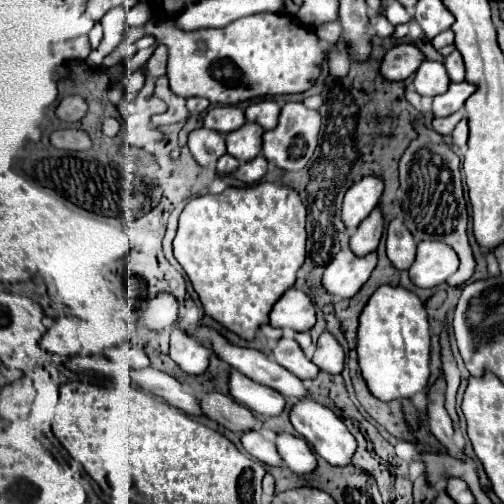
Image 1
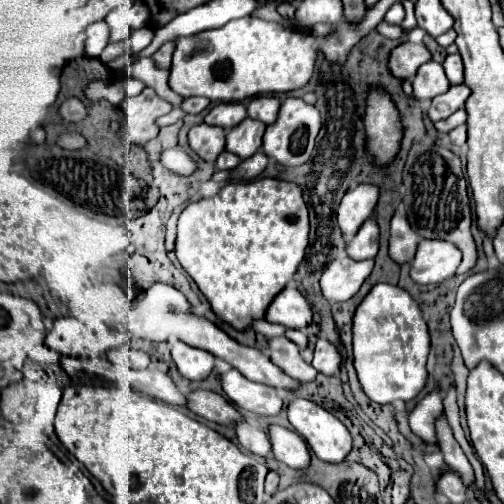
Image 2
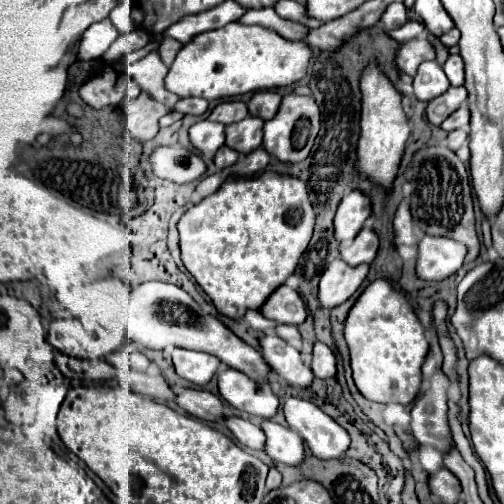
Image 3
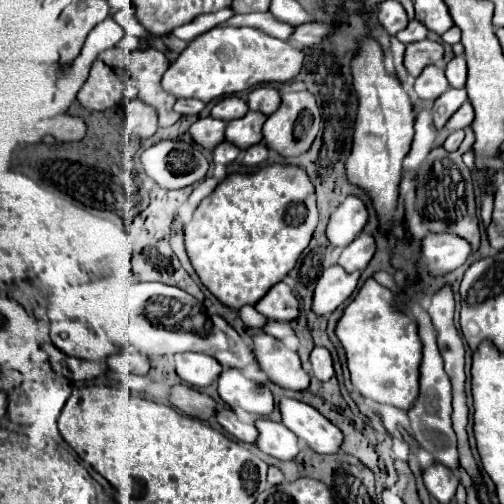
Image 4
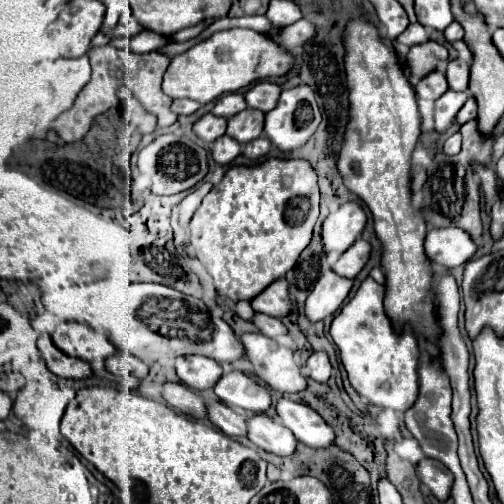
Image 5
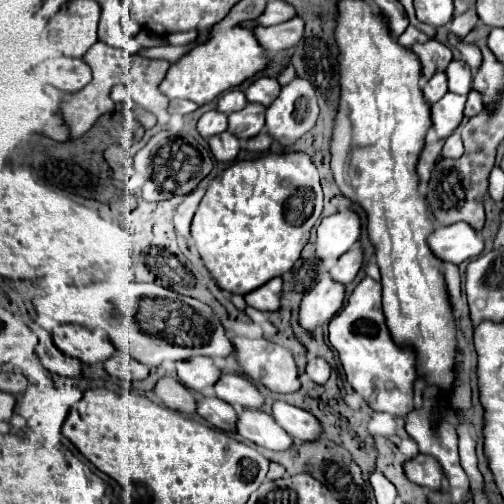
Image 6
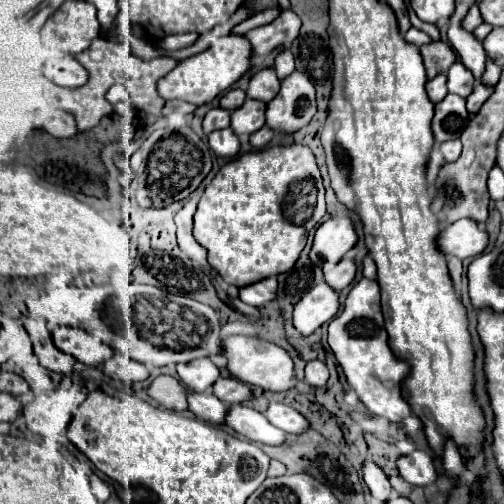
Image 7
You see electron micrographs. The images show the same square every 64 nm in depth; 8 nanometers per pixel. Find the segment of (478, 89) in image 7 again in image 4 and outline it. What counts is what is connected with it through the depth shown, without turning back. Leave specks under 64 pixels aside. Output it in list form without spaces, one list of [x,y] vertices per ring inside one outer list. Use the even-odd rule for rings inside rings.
[[[466,102],[464,106],[460,106],[460,108],[452,114],[452,118],[446,122],[446,128],[450,128],[450,130],[468,128],[468,126],[472,124],[472,120],[474,120],[474,110],[472,110],[470,102]]]

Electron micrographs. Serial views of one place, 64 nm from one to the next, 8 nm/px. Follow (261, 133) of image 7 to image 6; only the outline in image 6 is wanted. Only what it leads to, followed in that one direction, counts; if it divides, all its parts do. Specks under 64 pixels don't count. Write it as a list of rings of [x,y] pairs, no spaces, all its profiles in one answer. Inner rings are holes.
[[[260,132],[260,136],[254,136],[252,140],[248,140],[248,150],[262,154],[262,152],[268,152],[270,144],[272,144],[272,138],[268,134]]]

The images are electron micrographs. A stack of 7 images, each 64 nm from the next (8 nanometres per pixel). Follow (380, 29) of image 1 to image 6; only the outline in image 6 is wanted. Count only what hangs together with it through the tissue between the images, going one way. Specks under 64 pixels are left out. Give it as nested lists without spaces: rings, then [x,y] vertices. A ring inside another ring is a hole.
[[[410,26],[410,28],[398,38],[398,44],[404,46],[404,48],[410,48],[410,46],[414,46],[416,42],[426,42],[426,40],[428,40],[428,36],[426,36],[424,32],[420,32],[418,28]]]

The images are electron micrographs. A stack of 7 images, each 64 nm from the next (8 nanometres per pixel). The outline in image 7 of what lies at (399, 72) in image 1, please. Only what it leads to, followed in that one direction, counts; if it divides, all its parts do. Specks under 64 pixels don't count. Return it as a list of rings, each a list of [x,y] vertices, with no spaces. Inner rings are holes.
[[[440,40],[438,42],[430,42],[426,46],[420,46],[418,50],[420,50],[422,58],[424,58],[428,80],[432,80],[436,74],[448,72],[448,68],[456,62],[454,50],[446,42],[440,42]]]

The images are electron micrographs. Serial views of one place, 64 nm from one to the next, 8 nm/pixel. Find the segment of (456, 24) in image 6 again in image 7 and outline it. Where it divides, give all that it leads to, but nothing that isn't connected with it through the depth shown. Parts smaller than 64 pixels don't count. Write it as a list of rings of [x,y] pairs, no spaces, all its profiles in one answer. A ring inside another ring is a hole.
[[[478,2],[468,10],[468,14],[462,18],[462,28],[464,30],[468,30],[468,32],[472,32],[478,24],[482,24],[482,20],[480,20],[480,10],[478,10]]]

